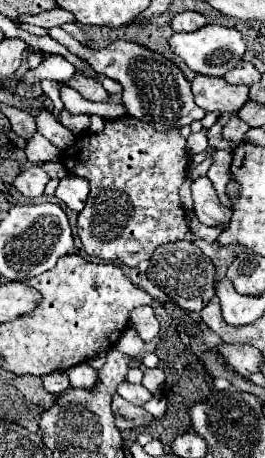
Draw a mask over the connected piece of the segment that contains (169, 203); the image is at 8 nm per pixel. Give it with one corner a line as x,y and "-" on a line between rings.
129,115
107,119
101,133
81,133
75,143
63,151
61,163
69,173
85,177
91,183
87,203
77,219
77,233
87,255
135,267
141,261
147,261
159,245
185,239
189,227
183,217
177,189
187,175
187,161
189,155
185,151
185,139
179,131
155,131
153,125

